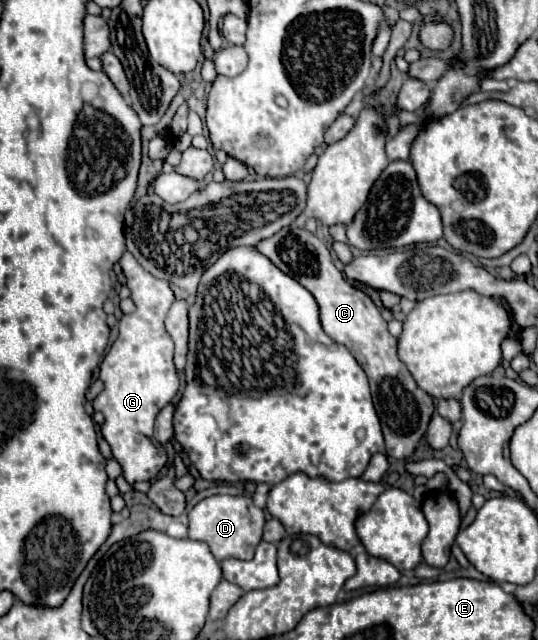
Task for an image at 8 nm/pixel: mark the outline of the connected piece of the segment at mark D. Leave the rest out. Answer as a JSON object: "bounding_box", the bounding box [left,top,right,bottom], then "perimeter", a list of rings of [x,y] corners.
{"bounding_box":[189,496,265,562],"perimeter":[[[209,496],[193,506],[189,512],[189,538],[205,542],[213,556],[223,562],[225,558],[251,560],[257,544],[261,542],[265,516],[263,510],[245,496]]]}

